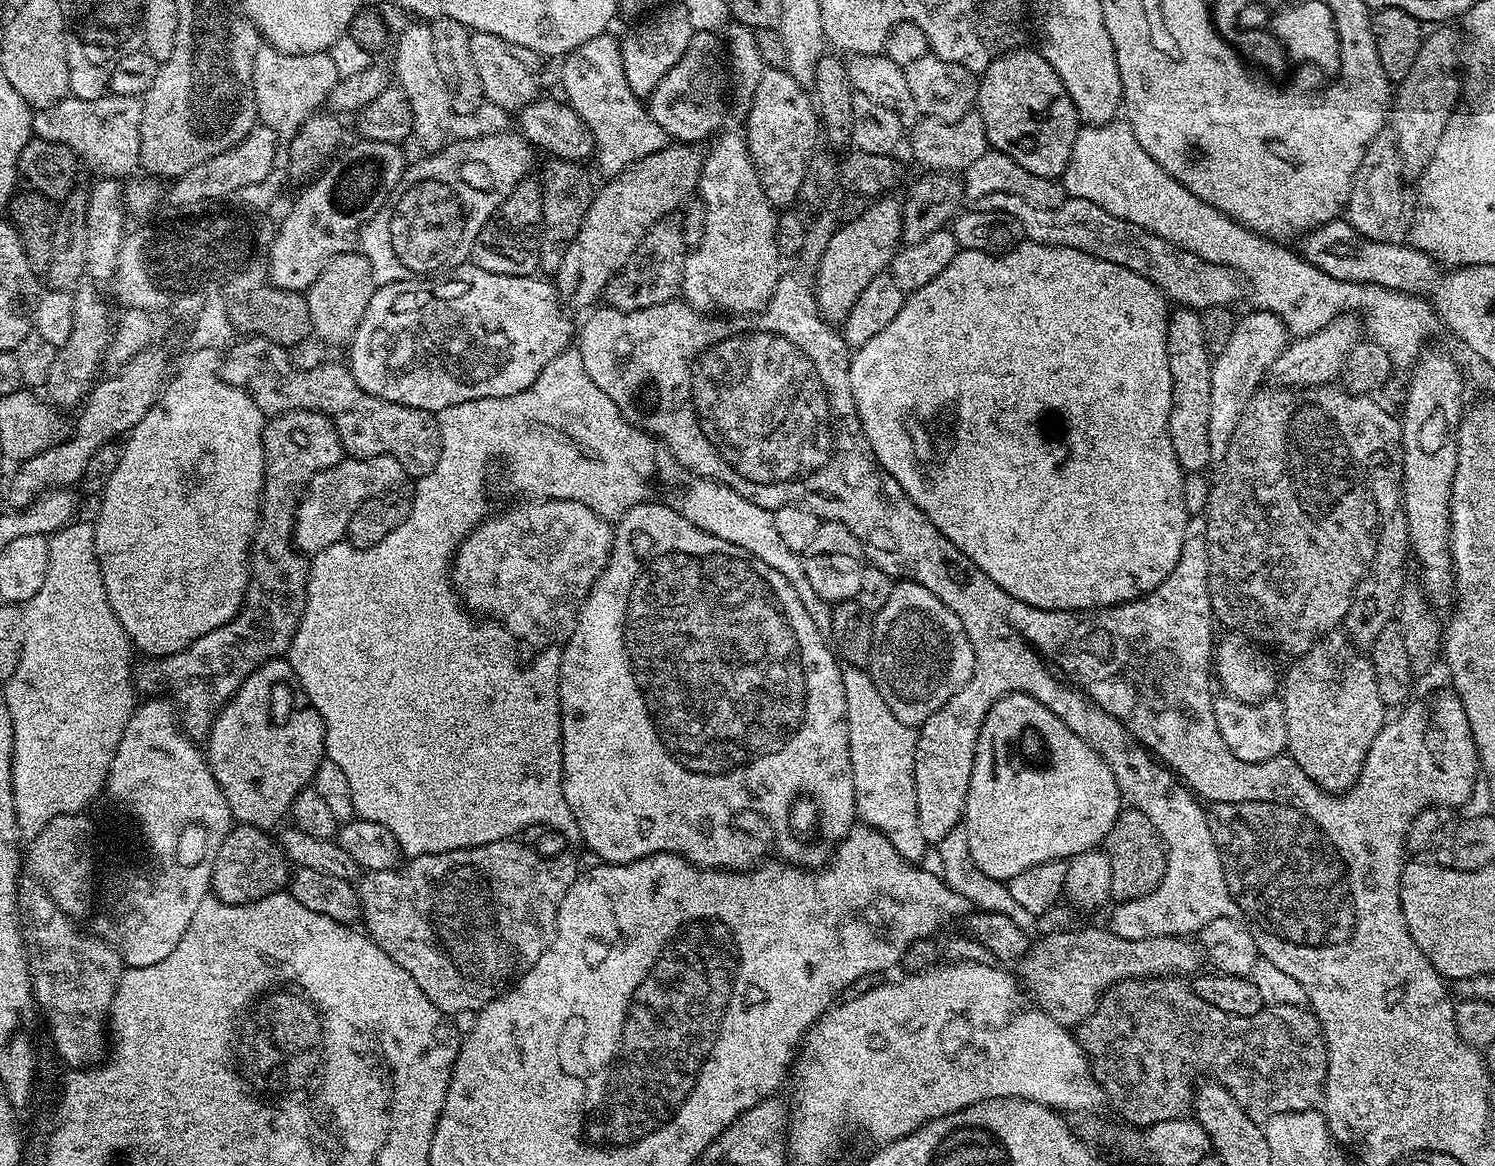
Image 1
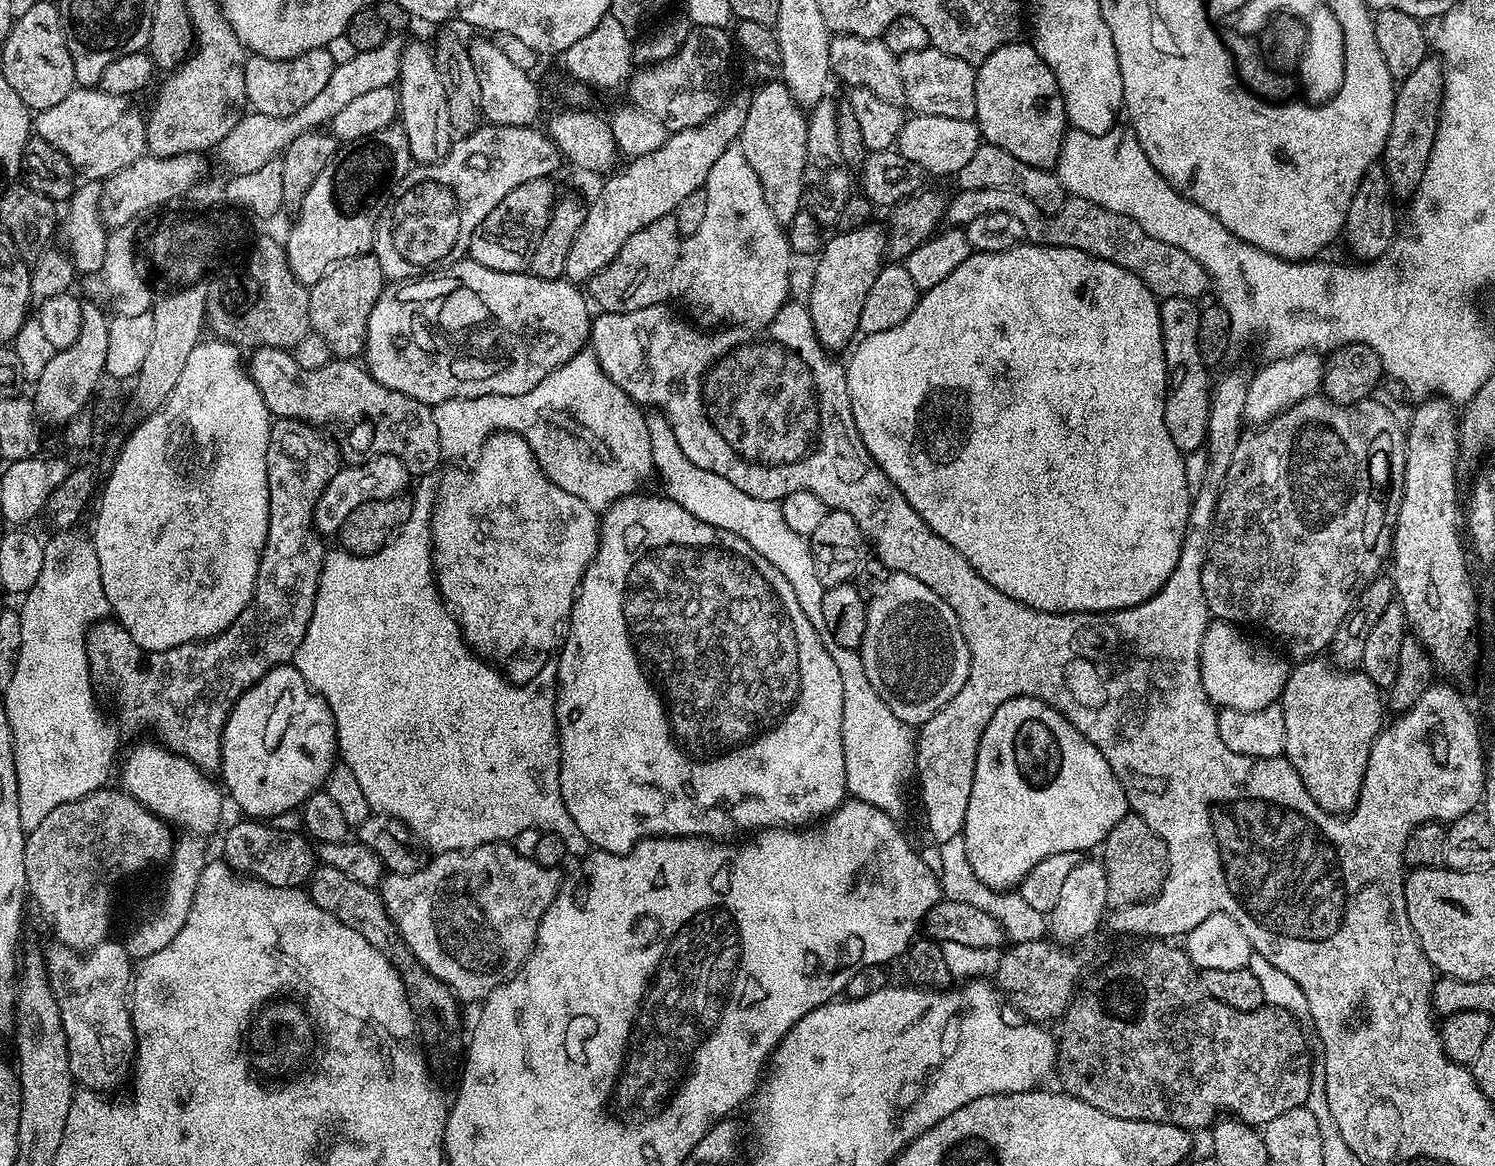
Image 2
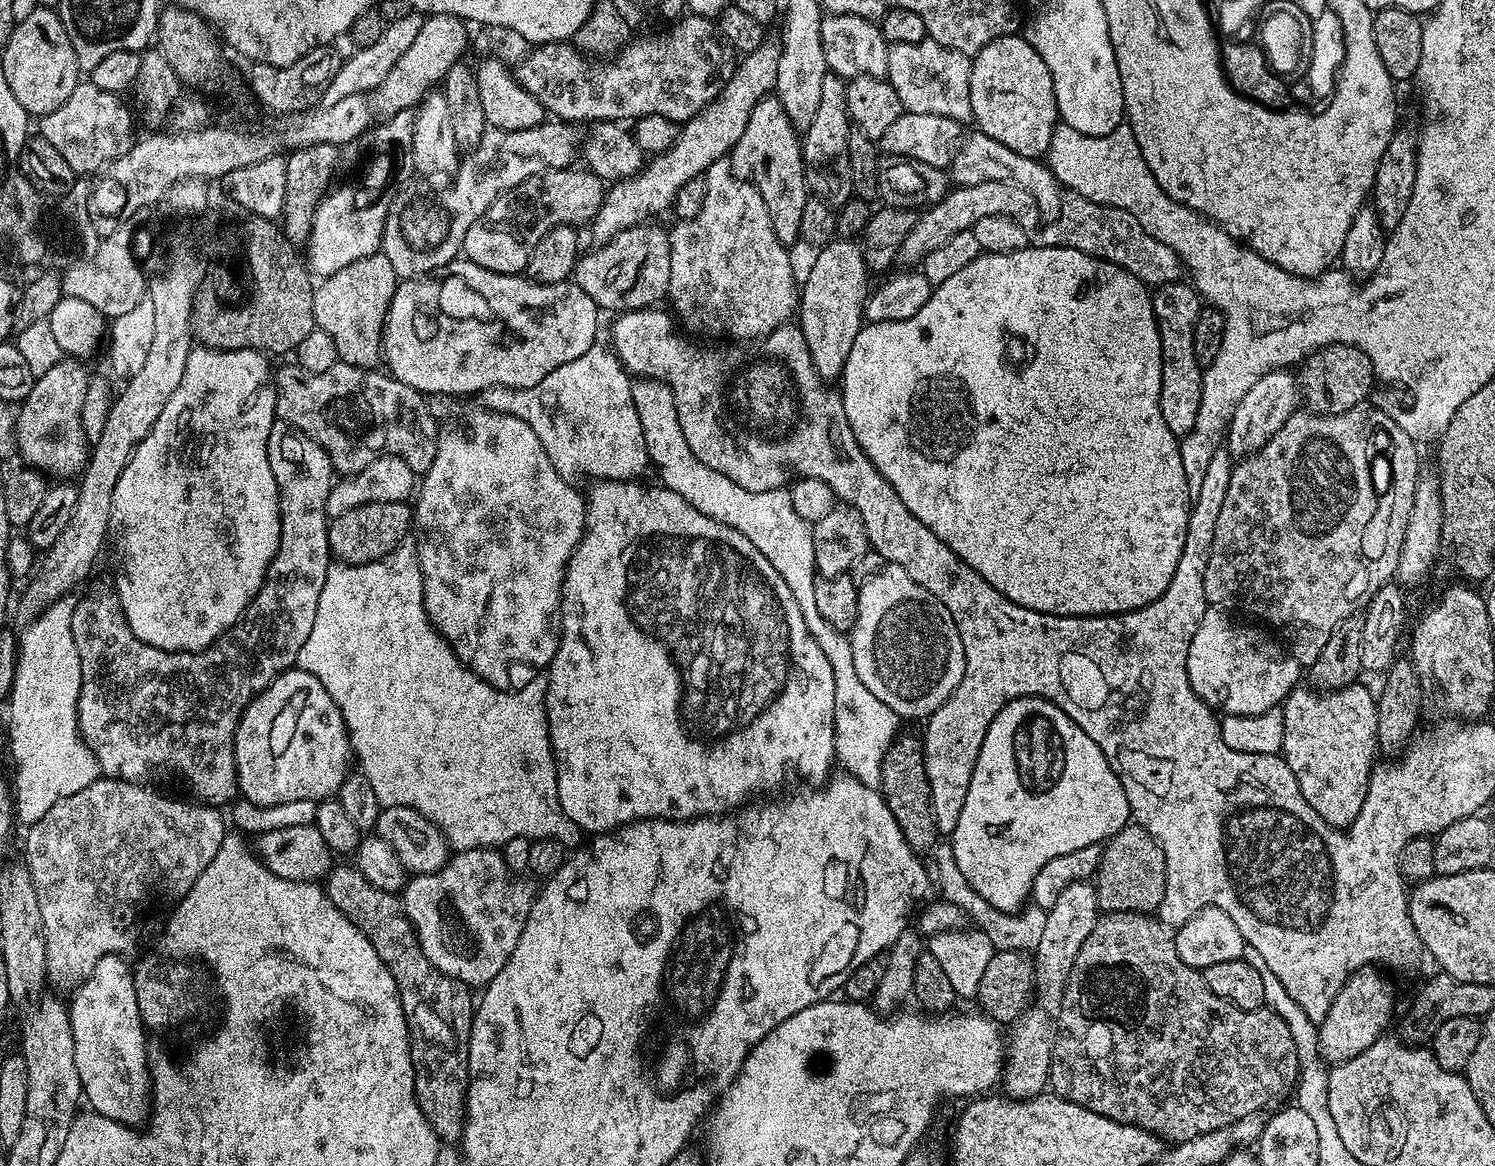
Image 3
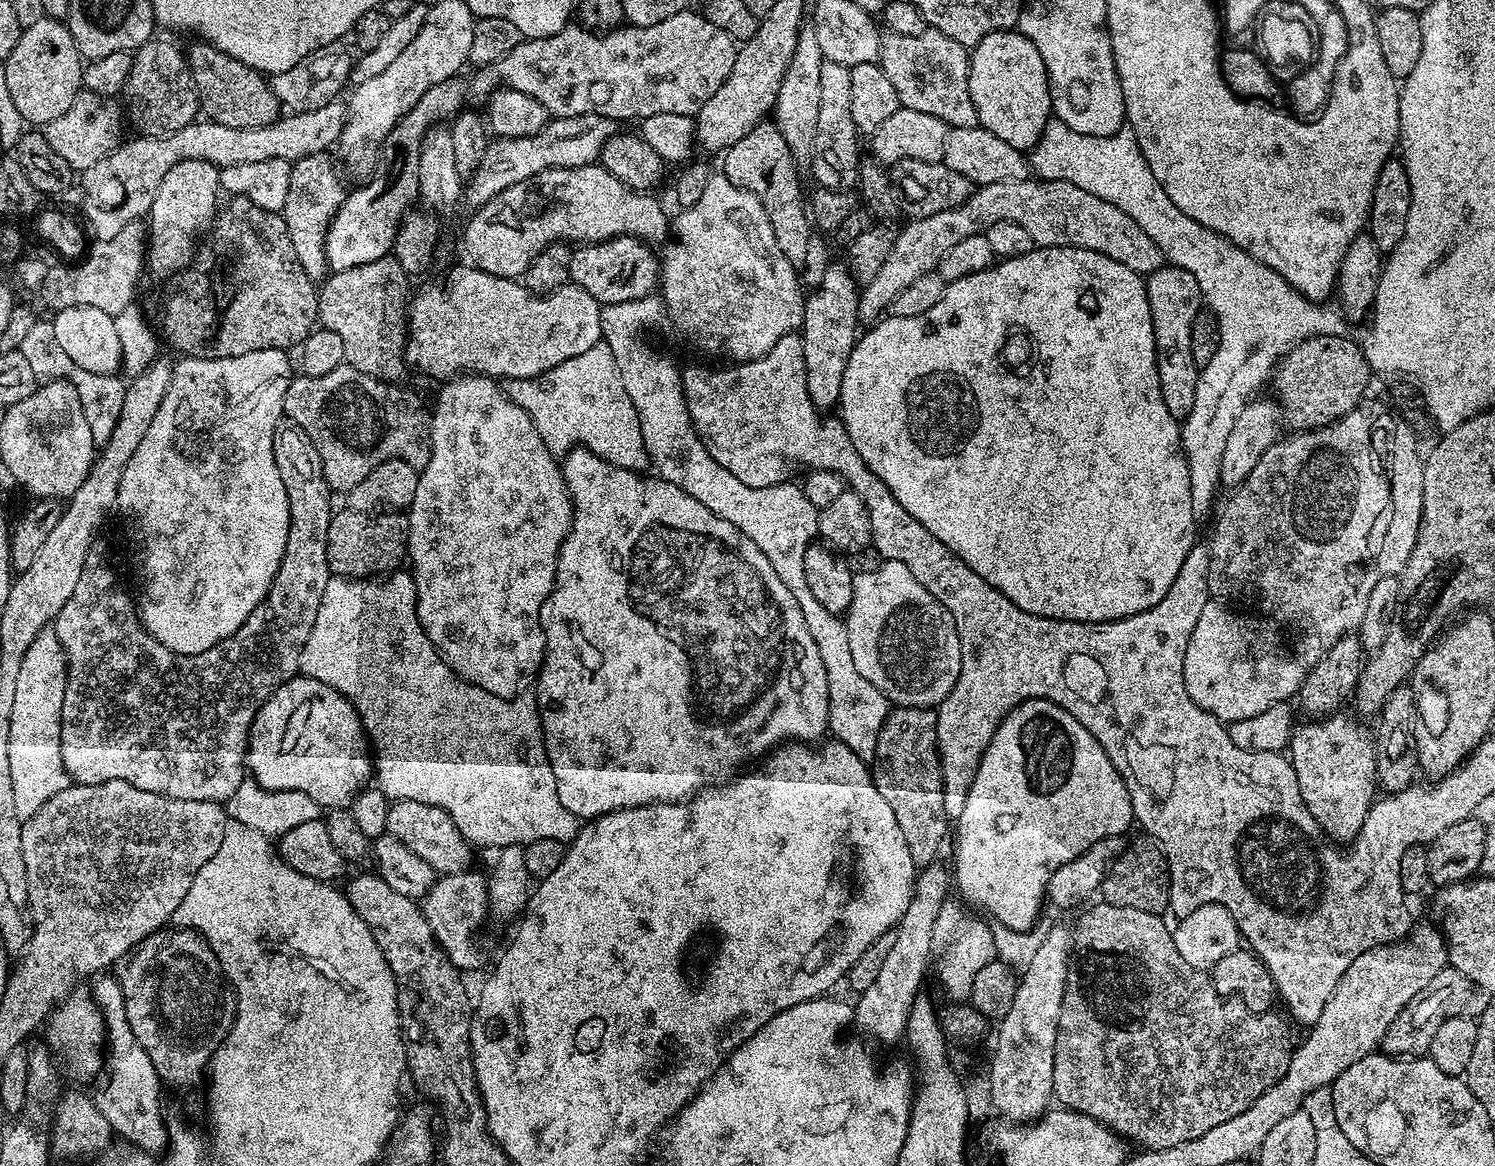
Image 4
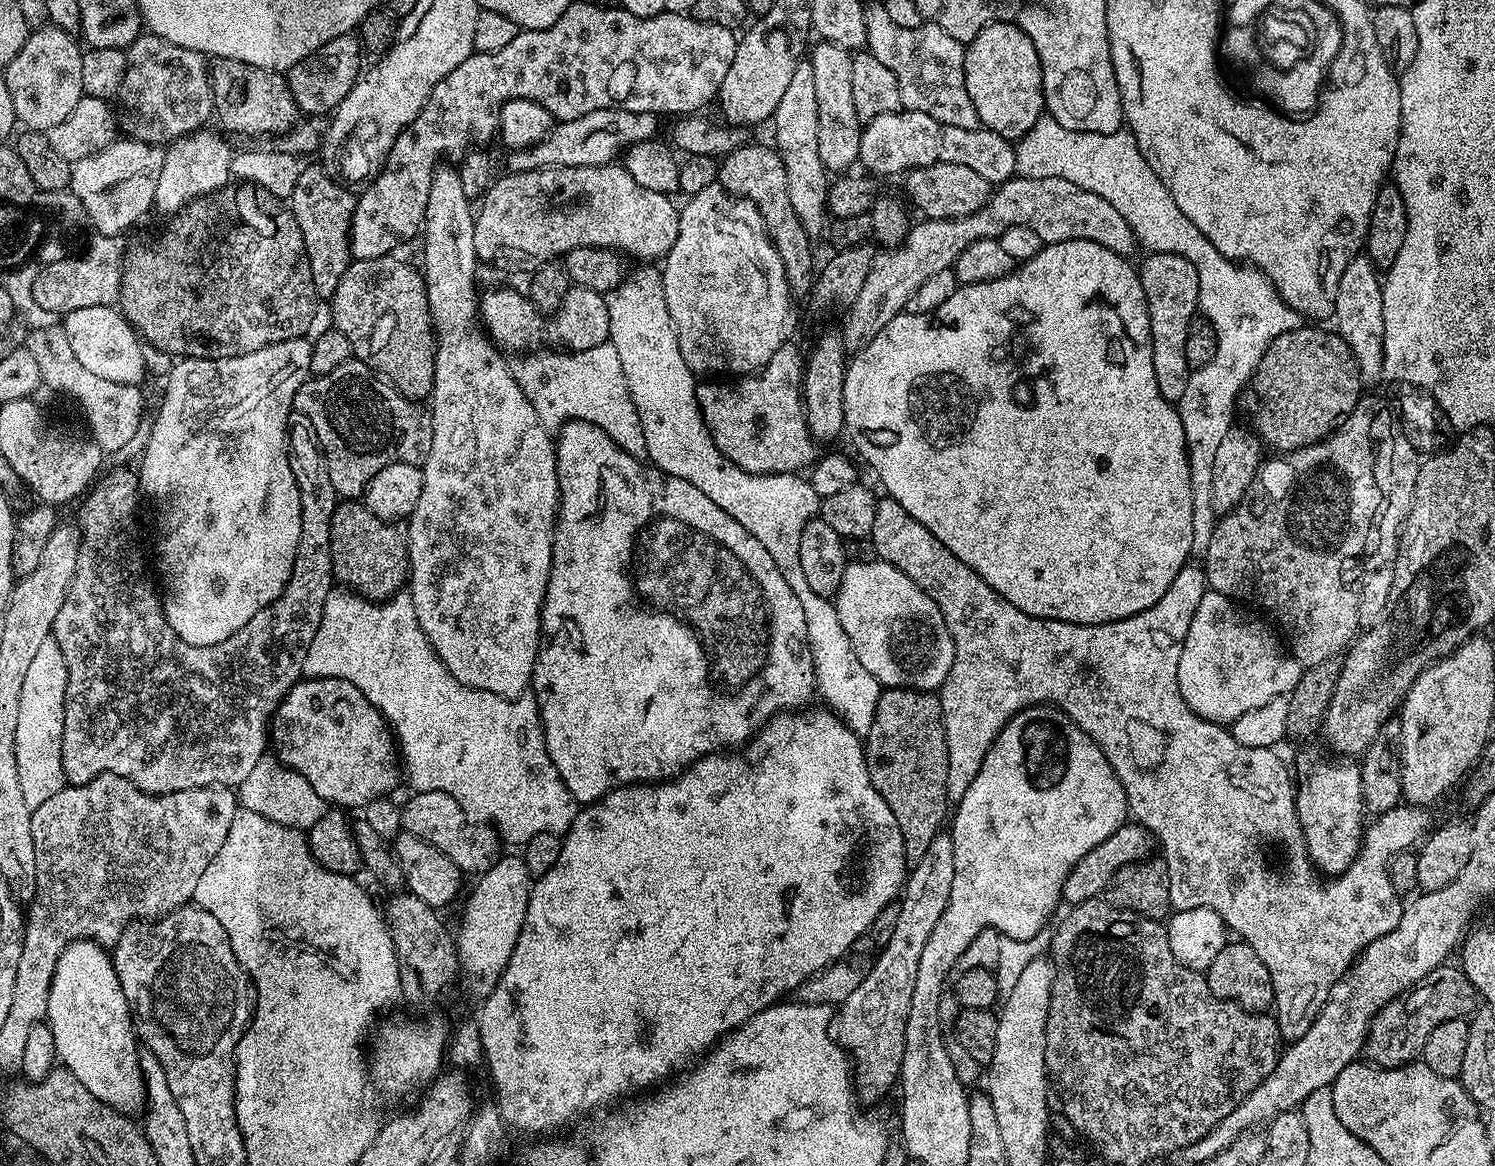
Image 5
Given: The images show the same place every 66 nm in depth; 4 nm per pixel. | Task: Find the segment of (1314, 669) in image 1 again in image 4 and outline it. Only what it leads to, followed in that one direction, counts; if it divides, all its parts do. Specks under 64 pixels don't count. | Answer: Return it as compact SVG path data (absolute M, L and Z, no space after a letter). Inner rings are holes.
M1338 715L1297 723L1286 755L1294 766L1302 802L1306 802L1306 810L1310 810L1321 833L1332 842L1351 842L1362 830L1362 822L1366 822L1366 814L1378 796L1376 746L1369 729L1367 732L1355 715Z

